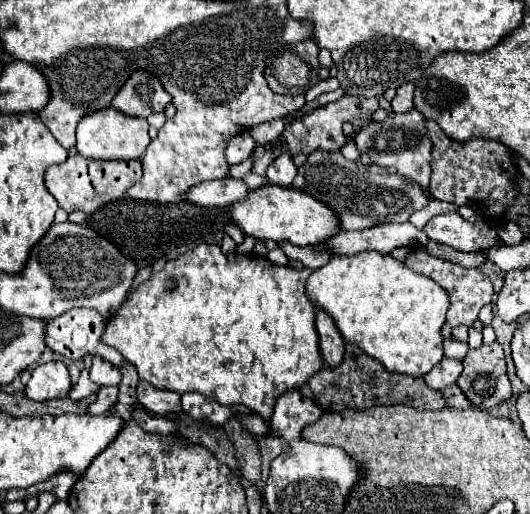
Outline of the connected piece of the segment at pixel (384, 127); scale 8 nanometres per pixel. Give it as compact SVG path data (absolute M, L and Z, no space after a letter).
M411 109L403 115L393 113L385 121L373 121L371 125L367 125L365 129L361 129L357 133L355 143L357 143L359 151L363 151L371 157L373 163L383 165L383 167L393 167L401 175L407 175L417 185L427 189L429 179L431 179L431 163L433 163L431 149L433 149L433 143L431 143L427 129L425 129L425 117L417 109Z

